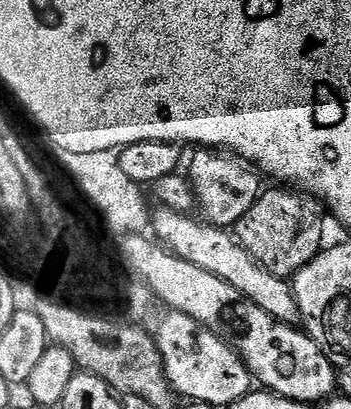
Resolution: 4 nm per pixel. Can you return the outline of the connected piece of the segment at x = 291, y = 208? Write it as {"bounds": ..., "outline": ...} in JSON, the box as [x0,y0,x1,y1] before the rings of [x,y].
{"bounds":[232,188,324,279],"outline":[[[267,188],[262,196],[256,199],[256,203],[252,207],[248,207],[248,215],[244,215],[244,219],[240,219],[233,225],[232,233],[242,244],[244,251],[248,251],[248,255],[252,255],[252,259],[256,259],[256,263],[260,263],[260,267],[267,269],[273,277],[290,279],[308,263],[312,263],[312,259],[316,259],[324,248],[324,242],[322,242],[324,206],[317,197],[311,197],[301,191],[295,191],[293,188],[274,188],[278,189]]]}

